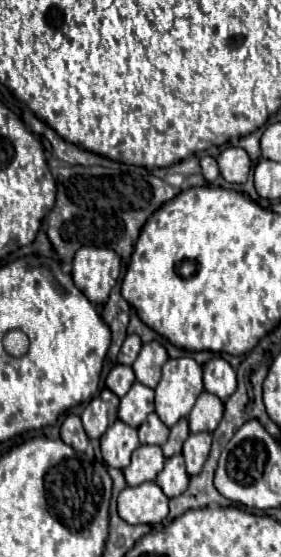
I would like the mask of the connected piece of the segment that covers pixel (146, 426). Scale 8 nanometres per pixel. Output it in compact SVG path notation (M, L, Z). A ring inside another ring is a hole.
M151 413L147 421L139 427L139 441L143 445L163 445L169 437L169 427L161 423L157 413Z

